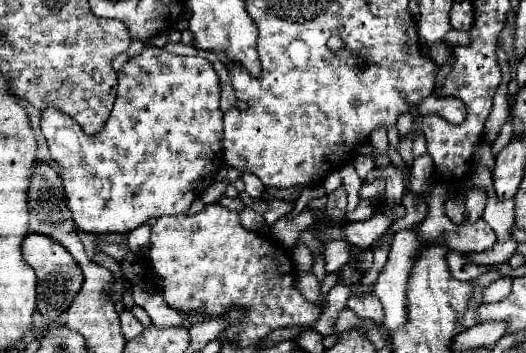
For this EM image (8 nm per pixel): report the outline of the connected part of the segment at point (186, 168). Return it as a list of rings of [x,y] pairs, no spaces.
[[[146,47],[120,69],[116,103],[100,133],[86,135],[58,109],[42,111],[40,127],[52,159],[62,167],[60,177],[78,231],[128,233],[152,217],[186,213],[222,165],[220,83],[214,67],[202,57],[178,57],[158,47]]]

